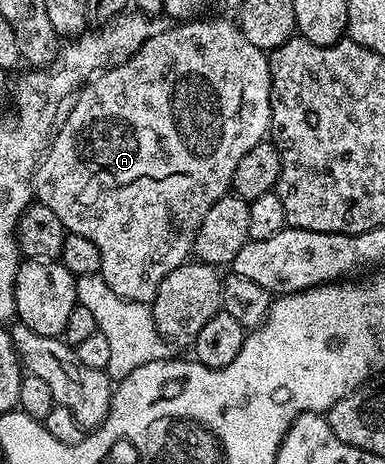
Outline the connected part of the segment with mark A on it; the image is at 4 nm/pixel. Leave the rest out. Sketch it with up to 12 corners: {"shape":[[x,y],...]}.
{"shape":[[166,26],[72,100],[36,202],[152,304],[269,135],[268,54]]}

